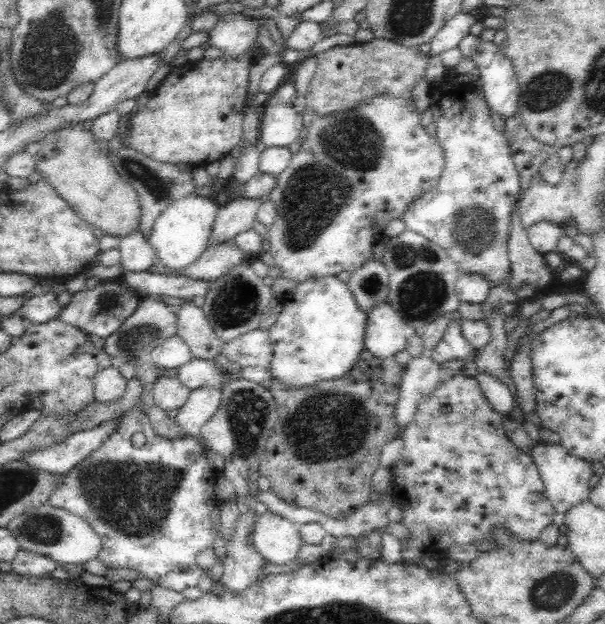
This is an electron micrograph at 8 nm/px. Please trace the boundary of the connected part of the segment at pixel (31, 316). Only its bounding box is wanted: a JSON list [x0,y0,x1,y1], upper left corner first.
[18,283,64,323]

